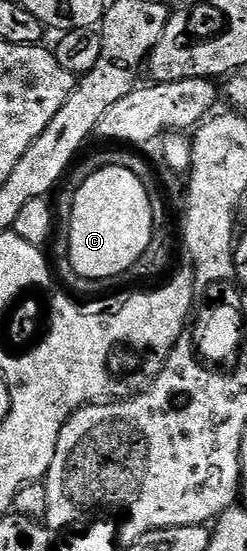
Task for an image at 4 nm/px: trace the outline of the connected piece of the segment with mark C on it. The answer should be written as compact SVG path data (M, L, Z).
M110 162L107 168L95 167L91 176L85 177L74 193L74 204L68 209L70 216L70 264L78 276L87 282L95 280L113 281L113 276L126 276L133 264L138 263L140 254L148 250L148 242L154 233L152 206L144 182L124 166Z

